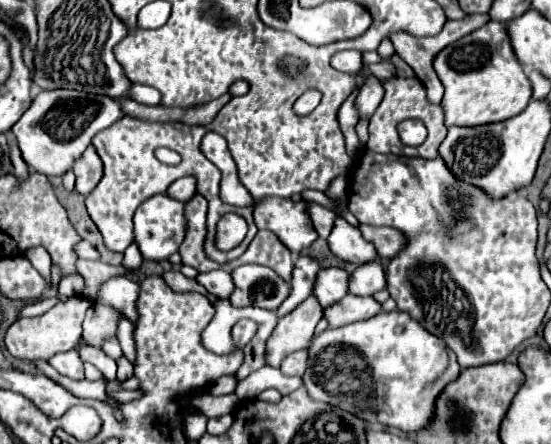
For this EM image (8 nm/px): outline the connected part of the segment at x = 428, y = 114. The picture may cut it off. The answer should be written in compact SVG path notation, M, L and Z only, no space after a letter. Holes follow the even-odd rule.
M392 76L388 80L380 80L384 86L384 100L380 102L378 110L374 112L374 116L370 118L370 138L368 138L368 150L378 152L378 154L396 154L396 156L418 156L418 158L436 158L438 156L438 146L446 136L444 130L444 116L442 116L442 108L440 106L432 106L426 102L426 90L422 86L422 82L418 82L416 78L400 78L400 76ZM406 118L418 118L426 124L428 128L428 138L424 140L422 146L410 148L404 146L398 138L396 126L406 120Z

